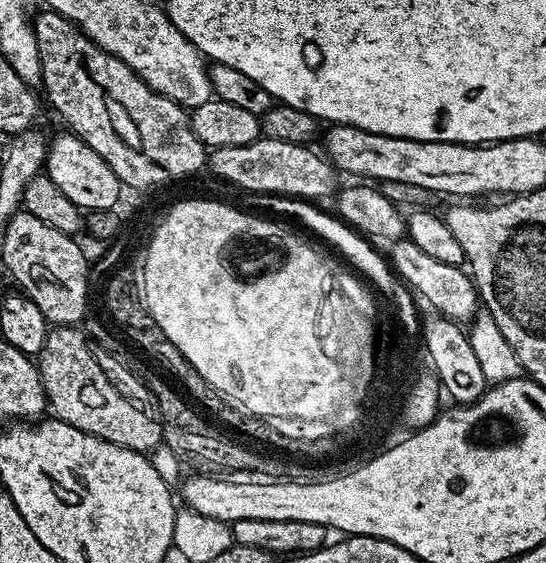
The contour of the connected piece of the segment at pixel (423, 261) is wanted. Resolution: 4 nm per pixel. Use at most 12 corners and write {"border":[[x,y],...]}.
{"border":[[409,239],[386,242],[391,268],[438,316],[471,323],[479,293],[466,268]]}

